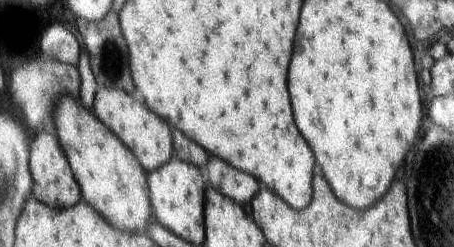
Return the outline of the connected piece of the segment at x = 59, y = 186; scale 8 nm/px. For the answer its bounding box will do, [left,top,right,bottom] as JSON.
[30,131,82,209]

